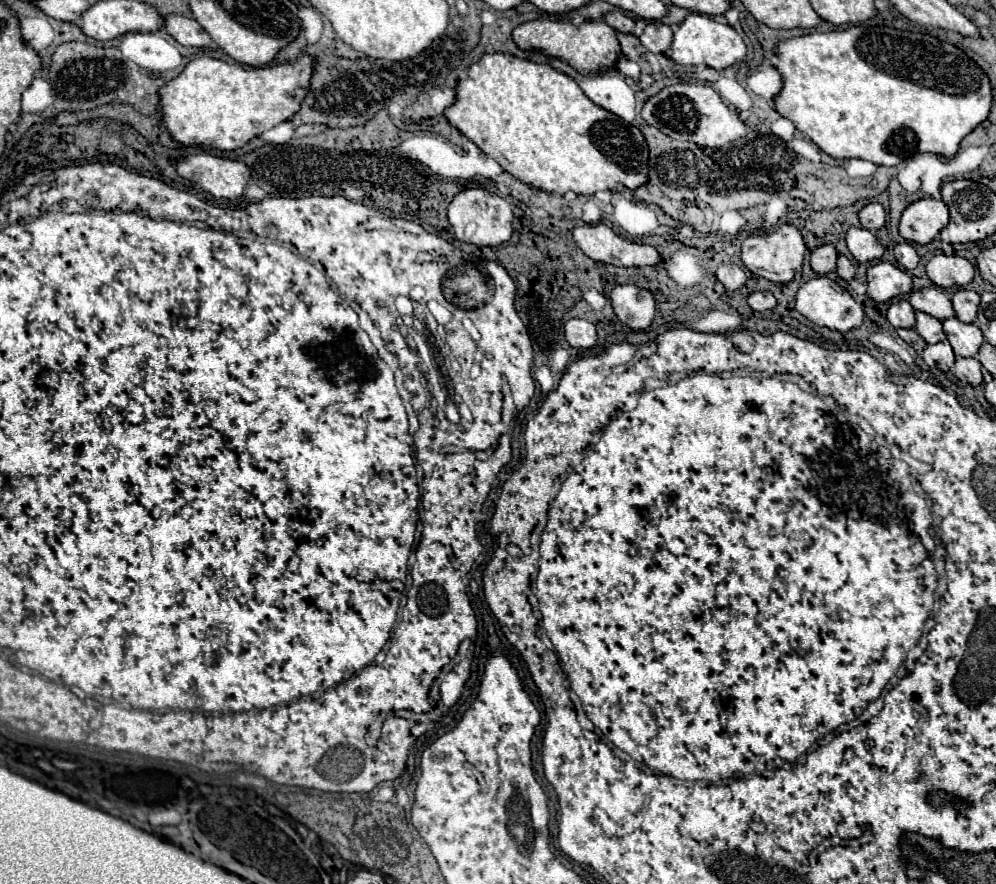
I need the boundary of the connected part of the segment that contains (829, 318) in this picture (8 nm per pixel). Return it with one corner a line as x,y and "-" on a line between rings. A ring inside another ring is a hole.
818,276
818,278
808,280
806,284
800,286
800,290
796,294
796,310
802,316
806,316
810,322
830,328
830,330
836,330
836,332
842,332
842,334
858,328
864,318
862,306
848,294
848,290
826,276

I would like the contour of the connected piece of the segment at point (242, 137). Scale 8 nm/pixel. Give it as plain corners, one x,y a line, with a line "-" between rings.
208,56
192,58
184,72
166,82
158,92
162,122
172,140
184,146
236,150
272,126
290,120
308,92
310,76
310,56
300,56
294,64
264,68
228,64

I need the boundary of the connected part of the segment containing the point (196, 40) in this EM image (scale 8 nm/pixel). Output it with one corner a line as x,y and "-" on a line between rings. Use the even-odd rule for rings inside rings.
170,14
170,16
166,16
166,26
164,28
182,46
202,48
202,46
208,46
212,42
208,32
194,18

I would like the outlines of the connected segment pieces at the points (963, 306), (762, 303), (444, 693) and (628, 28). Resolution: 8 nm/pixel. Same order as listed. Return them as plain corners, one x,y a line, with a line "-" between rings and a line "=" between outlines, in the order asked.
960,288
952,296
952,306
956,310
956,318
966,322
966,324
976,320
978,304
980,304
980,296
970,288
=
752,292
748,296
748,306
756,312
764,312
764,310
772,310
776,306
776,298
770,292
=
450,672
442,680
442,684
440,684
440,704
444,704
444,708
448,704
454,704
460,698
468,676
470,676
470,672
454,672
454,674
=
620,10
608,12
608,14
604,16
604,22
606,22
608,26
612,26
614,30
622,32
622,34
632,34
632,30
634,30
634,20
632,20
630,16
626,16
624,12
620,12

